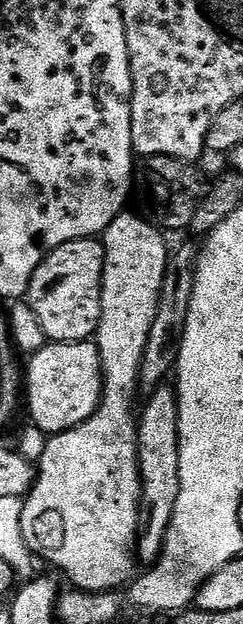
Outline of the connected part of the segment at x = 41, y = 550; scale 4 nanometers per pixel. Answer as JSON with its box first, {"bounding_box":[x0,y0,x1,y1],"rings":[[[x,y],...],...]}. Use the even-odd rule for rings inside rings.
{"bounding_box":[21,210,171,592],"rings":[[[126,210],[122,212],[120,216],[116,216],[111,222],[111,226],[106,228],[103,233],[103,243],[105,246],[105,265],[103,266],[103,282],[101,283],[101,321],[99,322],[99,326],[97,327],[97,331],[95,333],[95,343],[97,345],[97,349],[99,350],[99,354],[101,355],[101,405],[95,410],[95,414],[91,414],[91,418],[87,418],[87,422],[83,422],[79,426],[75,426],[66,432],[59,432],[50,435],[48,439],[46,439],[43,454],[35,464],[35,479],[33,482],[33,489],[30,490],[28,496],[24,497],[23,514],[21,515],[21,529],[23,530],[23,538],[27,542],[27,546],[29,547],[30,552],[33,553],[34,557],[41,559],[42,556],[42,558],[45,559],[47,563],[54,564],[54,566],[57,567],[58,570],[61,571],[62,574],[65,575],[71,583],[73,583],[70,585],[72,585],[74,589],[80,590],[82,592],[113,592],[114,590],[118,590],[117,588],[122,587],[121,589],[124,589],[126,585],[128,585],[130,581],[134,579],[135,573],[139,568],[139,561],[137,559],[137,523],[141,520],[141,467],[137,461],[138,417],[135,415],[135,408],[133,412],[133,399],[136,398],[137,392],[139,393],[139,375],[141,372],[141,359],[143,358],[143,346],[147,346],[147,334],[151,334],[151,322],[155,322],[155,310],[159,310],[159,290],[163,286],[163,274],[169,265],[171,248],[168,248],[168,246],[165,245],[165,240],[163,237],[161,237],[161,235],[163,235],[162,229],[158,227],[156,223],[150,222],[144,215],[141,214],[138,214],[138,216],[132,216],[131,212],[132,211]]]}

